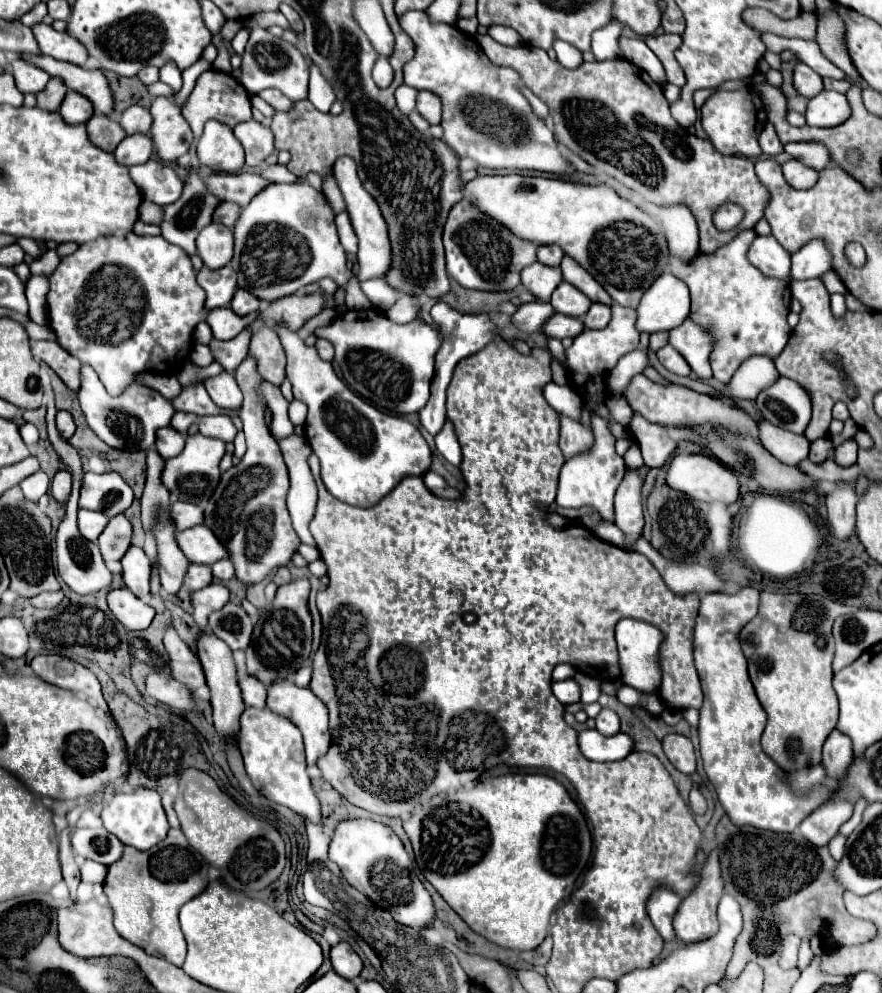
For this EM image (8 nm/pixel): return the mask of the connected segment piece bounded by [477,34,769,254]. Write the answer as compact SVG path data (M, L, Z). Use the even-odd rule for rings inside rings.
M477 34L477 42L481 44L487 58L497 66L509 66L517 70L529 90L537 94L551 110L553 118L553 134L559 144L569 148L571 152L579 154L587 164L593 168L617 178L631 190L637 190L645 196L647 202L667 206L667 204L687 204L697 222L699 222L699 236L701 236L701 252L713 254L717 248L731 242L739 232L755 228L755 224L763 218L765 206L769 204L769 190L759 182L753 162L745 156L723 156L719 154L709 140L701 140L695 134L689 134L681 130L681 126L671 118L669 102L663 96L663 88L655 84L649 74L643 74L637 66L631 62L617 58L617 60L605 60L605 62L583 62L579 68L569 70L563 68L557 60L551 60L545 50L537 46L517 46L509 48L499 42L495 42L487 34ZM725 202L735 202L745 208L745 218L739 224L739 228L731 232L719 232L713 226L713 214L717 206Z

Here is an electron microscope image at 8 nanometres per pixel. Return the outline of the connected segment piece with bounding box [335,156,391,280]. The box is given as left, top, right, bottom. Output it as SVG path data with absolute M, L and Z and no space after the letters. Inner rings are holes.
M343 156L335 160L335 176L339 182L339 188L343 192L343 198L347 202L347 212L351 216L353 228L359 236L359 274L357 280L369 280L369 278L381 278L385 276L389 264L391 264L391 246L389 246L389 238L387 238L387 224L381 216L381 210L377 206L377 202L371 198L371 194L363 188L361 180L357 178L357 166L353 162L353 158Z

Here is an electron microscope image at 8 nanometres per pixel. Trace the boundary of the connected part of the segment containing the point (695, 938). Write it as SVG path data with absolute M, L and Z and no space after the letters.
M713 852L707 862L701 868L701 882L695 886L693 894L689 894L687 898L683 898L675 918L673 918L673 926L675 926L675 934L683 944L689 942L703 942L705 938L711 938L713 934L717 934L719 930L719 922L717 922L717 902L723 896L723 882L721 882L721 864L719 864L719 854Z

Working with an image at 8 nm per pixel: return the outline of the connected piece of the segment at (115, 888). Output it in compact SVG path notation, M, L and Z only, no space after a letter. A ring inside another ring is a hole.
M171 828L167 838L157 846L141 852L125 846L123 856L109 866L103 882L105 894L115 914L115 928L131 944L149 954L163 956L175 966L183 966L187 944L179 928L179 908L193 896L201 894L209 884L207 862L193 850L179 828Z

